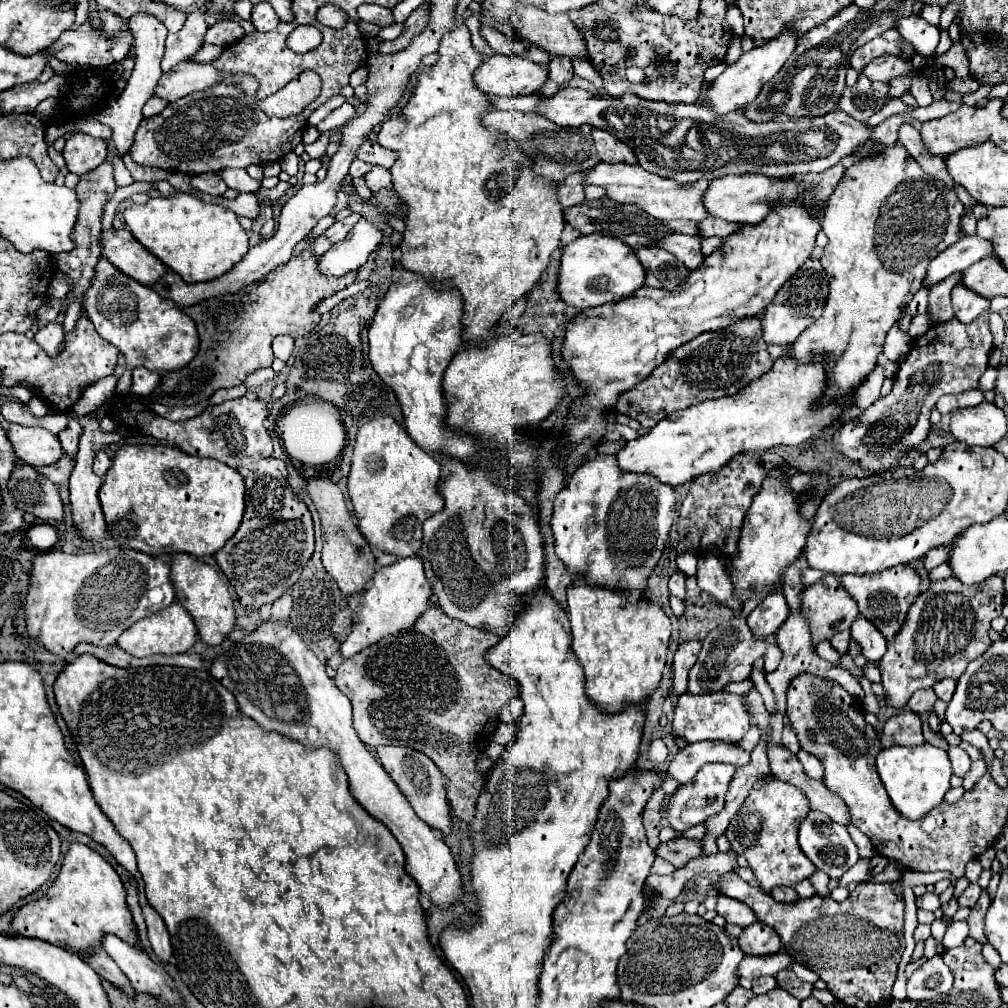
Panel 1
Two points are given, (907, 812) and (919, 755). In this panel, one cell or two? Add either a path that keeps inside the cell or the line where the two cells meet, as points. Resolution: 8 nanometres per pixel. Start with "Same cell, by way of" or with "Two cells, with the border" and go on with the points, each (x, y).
Same cell, by way of (914, 790), (928, 772)

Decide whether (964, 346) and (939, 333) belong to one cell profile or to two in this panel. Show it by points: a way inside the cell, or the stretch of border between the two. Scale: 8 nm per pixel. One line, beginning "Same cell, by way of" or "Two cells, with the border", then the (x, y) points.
Same cell, by way of (953, 336)

